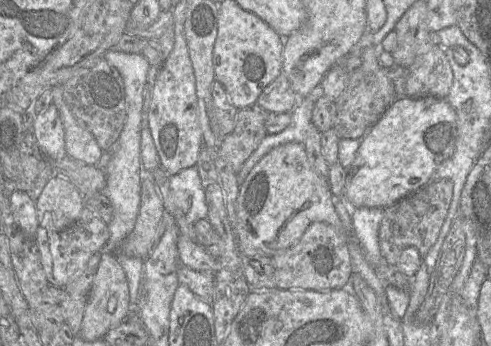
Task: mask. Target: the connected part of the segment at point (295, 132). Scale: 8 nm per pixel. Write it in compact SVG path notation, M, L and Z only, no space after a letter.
M297 97L297 106L291 112L292 116L289 126L287 126L283 131L279 133L267 134L263 138L258 148L252 153L252 155L249 157L249 159L244 163L240 171L237 173L239 185L241 185L244 182L244 180L249 175L250 171L262 159L262 157L265 156L273 148L289 142L304 143L307 137L309 125L310 123L312 123L311 118L313 109L314 109L314 102L311 101L308 97L301 97L300 101L298 101Z

